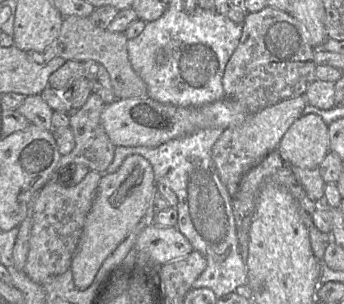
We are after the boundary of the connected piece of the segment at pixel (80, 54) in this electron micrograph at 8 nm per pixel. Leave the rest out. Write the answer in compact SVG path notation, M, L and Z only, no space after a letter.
M65 17L55 40L57 57L66 61L95 61L105 67L109 73L114 94L118 99L139 98L147 96L147 86L133 69L127 51L128 39L123 32L110 32L97 27L88 17Z

